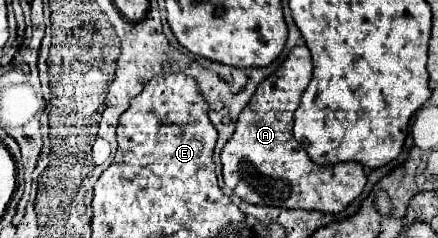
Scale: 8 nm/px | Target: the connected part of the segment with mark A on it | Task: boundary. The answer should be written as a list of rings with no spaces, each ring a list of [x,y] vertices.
[[[305,45],[293,47],[281,67],[257,85],[257,91],[237,119],[233,137],[221,151],[223,181],[247,203],[341,213],[361,195],[367,183],[359,163],[317,167],[301,147],[297,149],[297,141],[293,139],[293,113],[311,81],[311,71],[313,61],[309,49]]]

